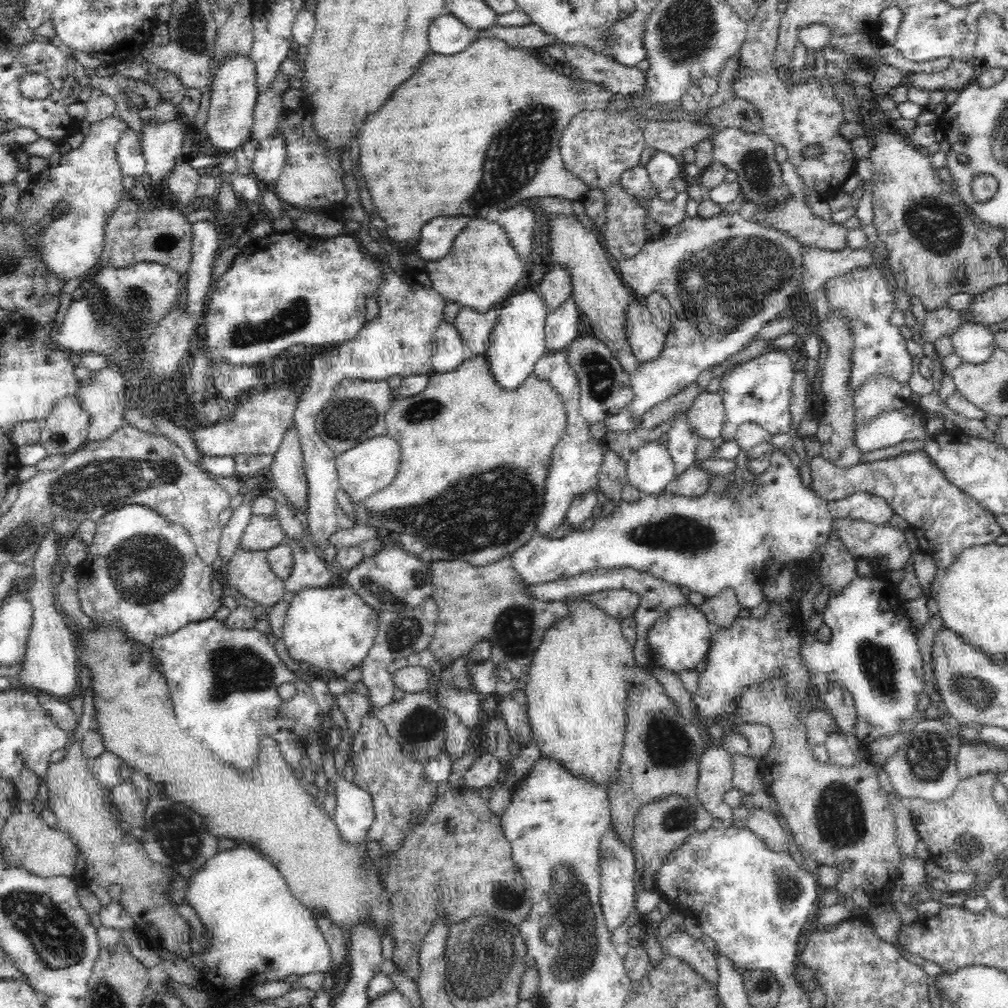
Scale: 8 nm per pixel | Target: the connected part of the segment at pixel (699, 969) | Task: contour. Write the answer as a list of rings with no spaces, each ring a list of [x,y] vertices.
[[[674,932],[674,934],[668,934],[660,943],[664,954],[682,958],[683,962],[687,962],[692,970],[700,975],[700,978],[717,984],[718,963],[702,940],[696,940],[686,932]]]

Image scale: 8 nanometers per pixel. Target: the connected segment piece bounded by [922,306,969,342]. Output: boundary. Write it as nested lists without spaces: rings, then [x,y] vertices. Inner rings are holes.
[[[940,306],[937,309],[928,310],[926,322],[924,322],[924,330],[922,330],[922,340],[934,342],[942,334],[951,336],[959,328],[960,324],[964,323],[969,322],[962,322],[962,312],[952,310],[948,306]]]

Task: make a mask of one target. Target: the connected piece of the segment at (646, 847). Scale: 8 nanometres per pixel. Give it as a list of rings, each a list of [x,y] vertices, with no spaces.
[[[671,794],[665,799],[645,804],[640,807],[634,820],[634,836],[632,849],[635,854],[635,867],[638,873],[637,880],[642,882],[645,891],[656,891],[656,879],[659,877],[659,868],[667,858],[679,849],[696,832],[696,812],[690,801],[678,794]]]

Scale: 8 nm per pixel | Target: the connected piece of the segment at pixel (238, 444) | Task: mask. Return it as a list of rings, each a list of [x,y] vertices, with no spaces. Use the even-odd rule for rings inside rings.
[[[298,386],[288,388],[264,388],[264,392],[252,392],[250,398],[236,406],[234,418],[228,422],[204,426],[202,423],[194,430],[192,436],[197,451],[204,456],[224,457],[237,454],[269,454],[273,455],[283,441],[284,433],[295,426],[296,406],[299,405],[302,390]]]

